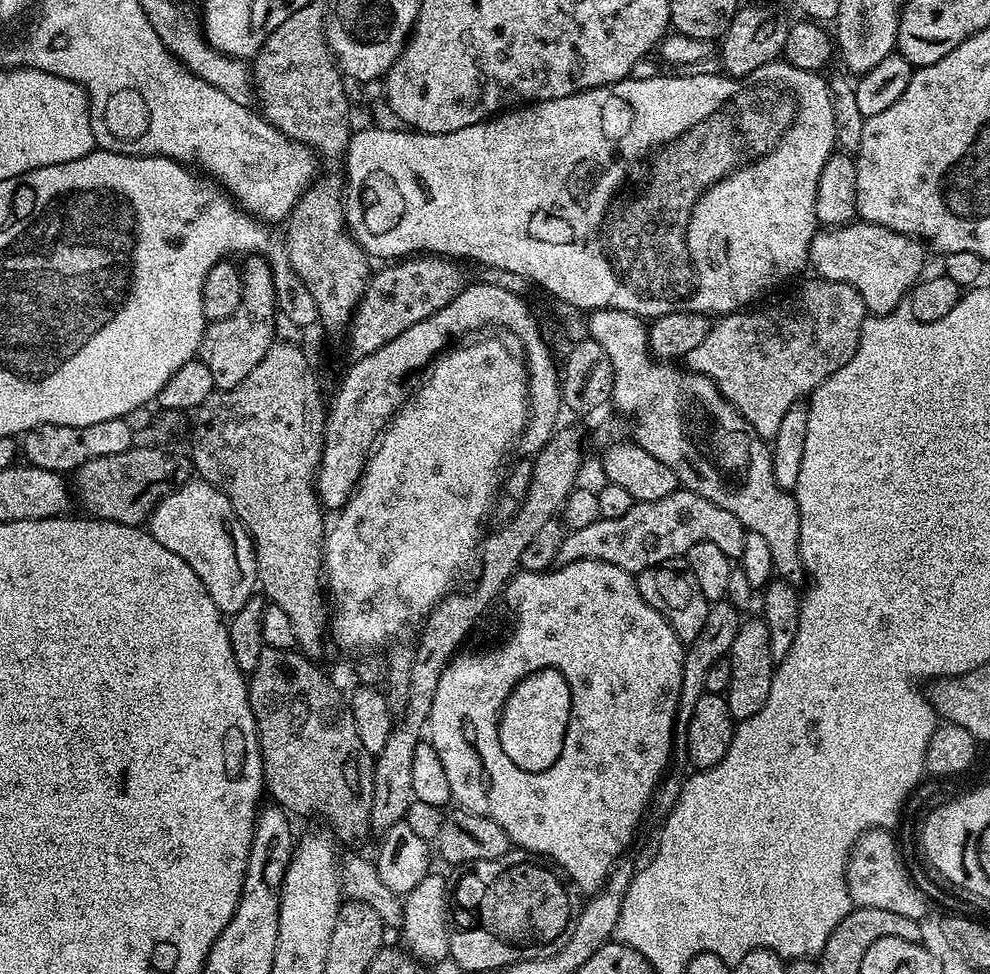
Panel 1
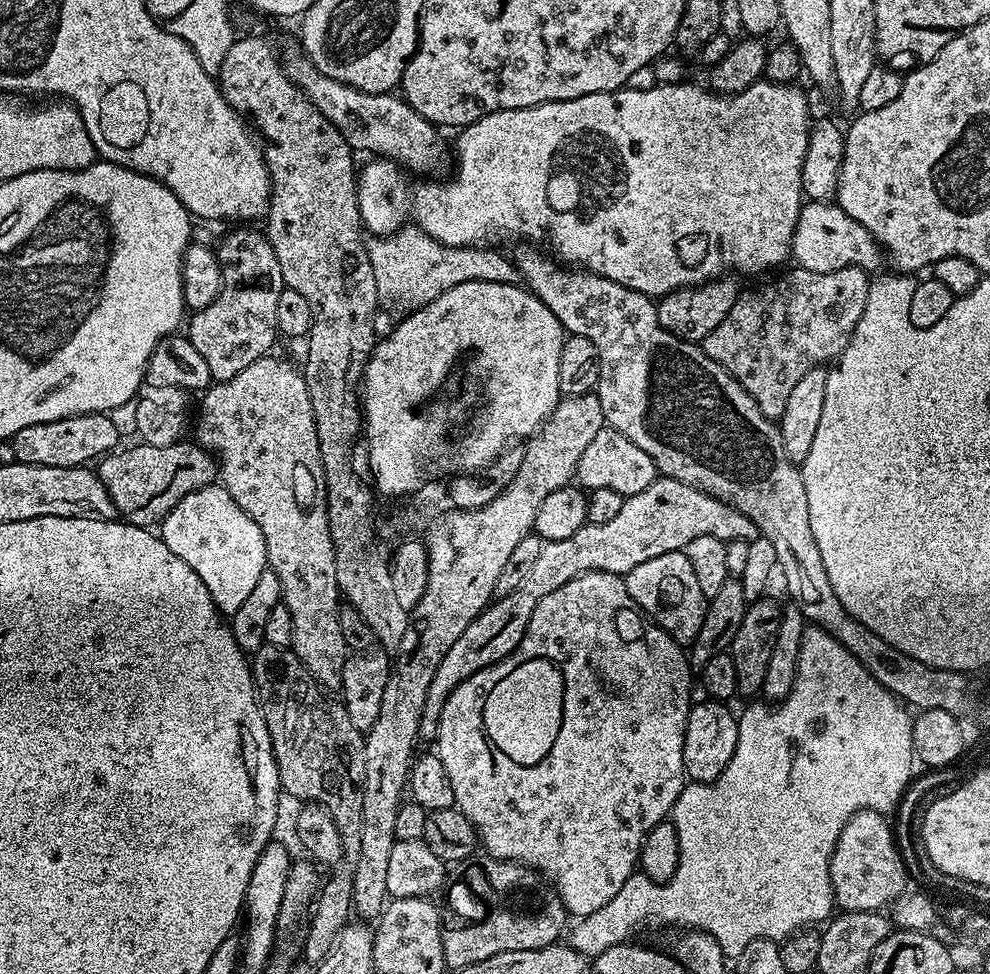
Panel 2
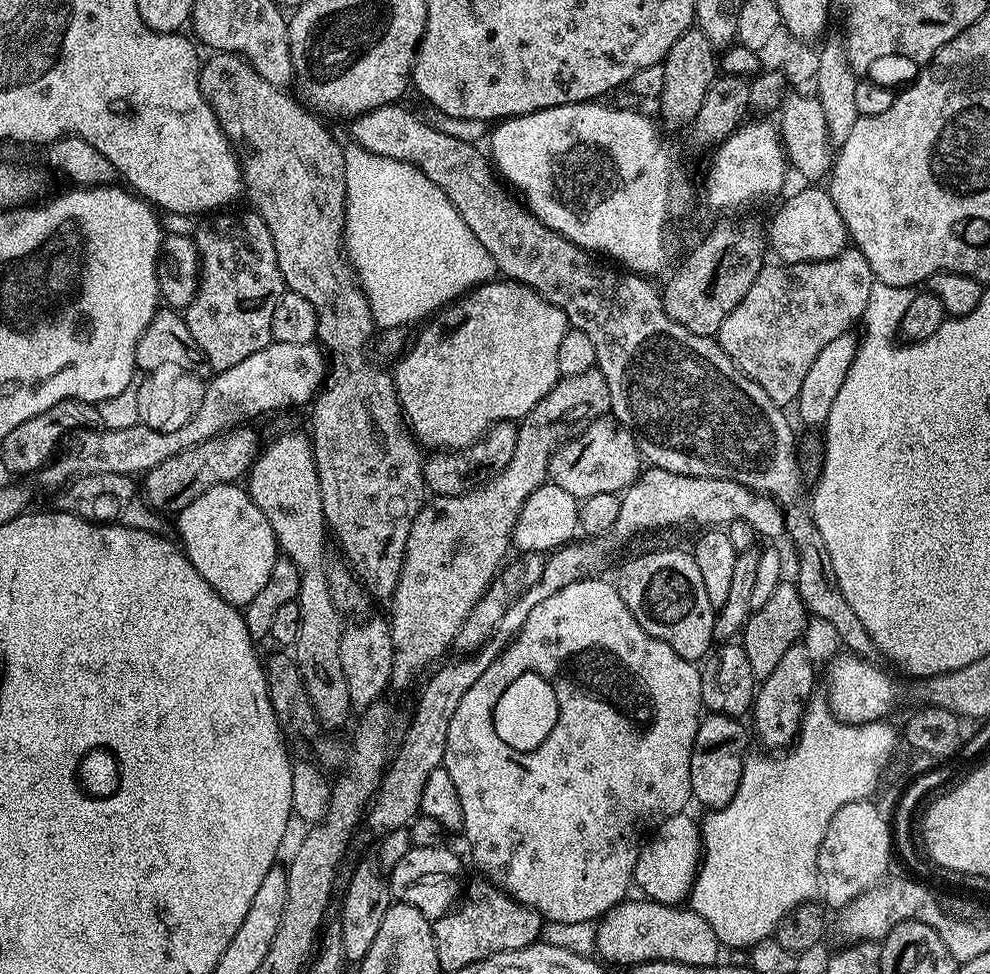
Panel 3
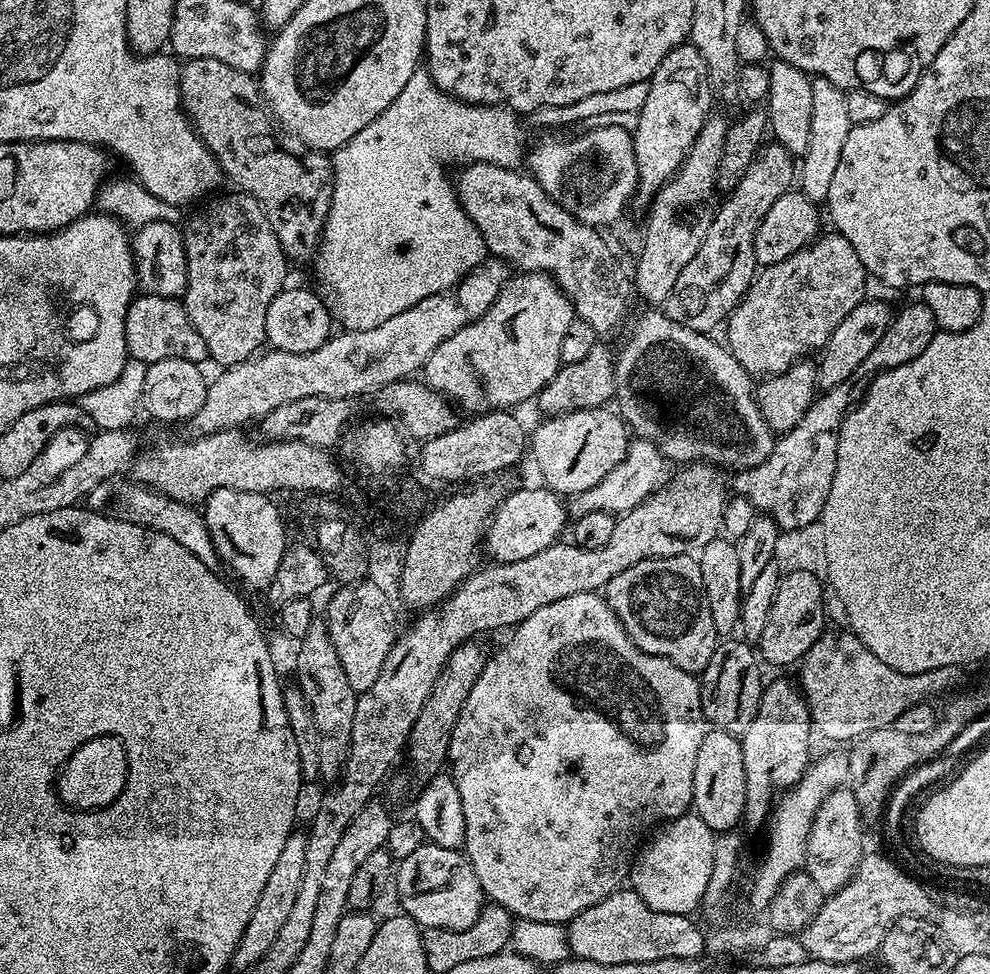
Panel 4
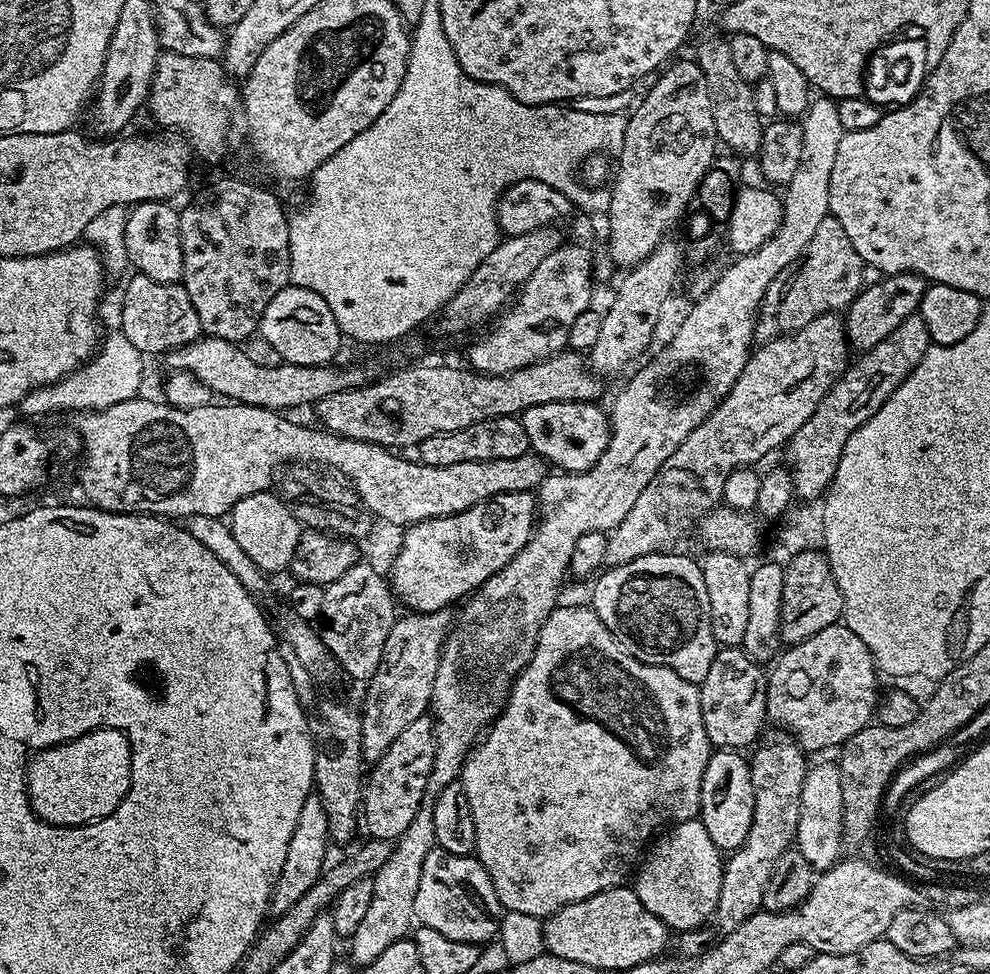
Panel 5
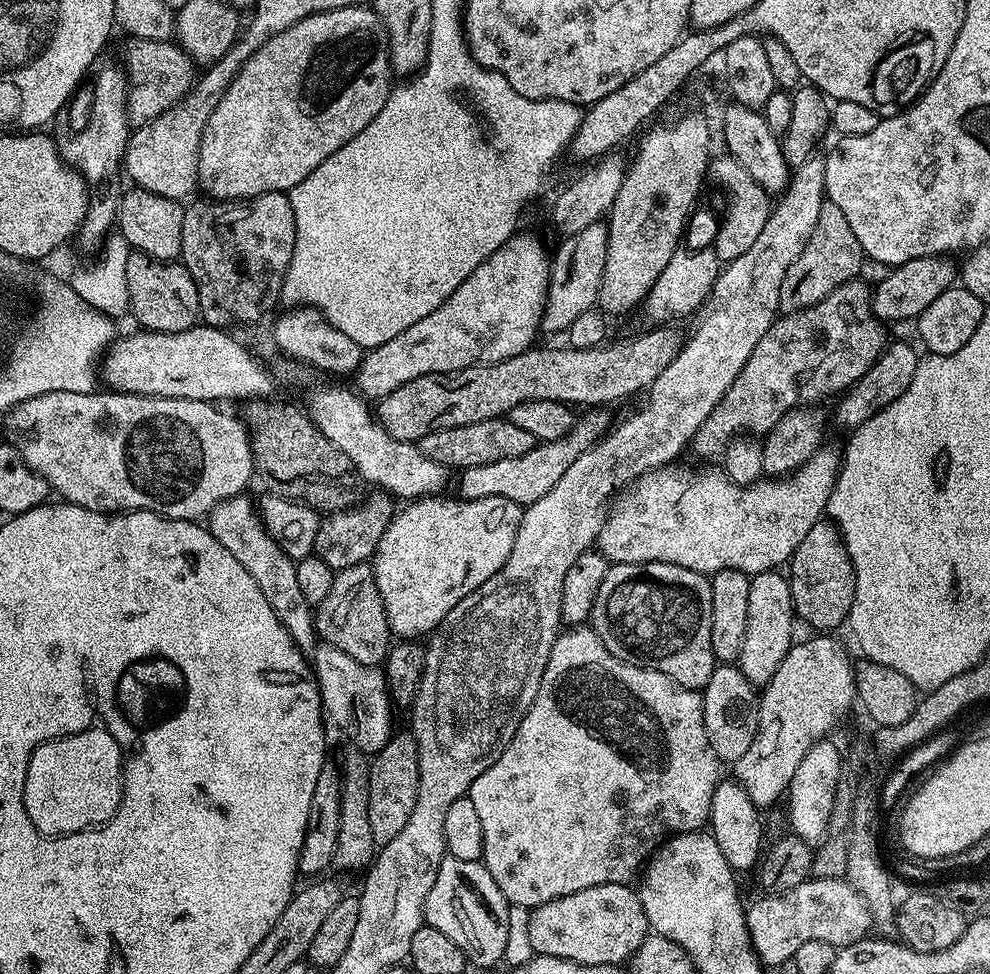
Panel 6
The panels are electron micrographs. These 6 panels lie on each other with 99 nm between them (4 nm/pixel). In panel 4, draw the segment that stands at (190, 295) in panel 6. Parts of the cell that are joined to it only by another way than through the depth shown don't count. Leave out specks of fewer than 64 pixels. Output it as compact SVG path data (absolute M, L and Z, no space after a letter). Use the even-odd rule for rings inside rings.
M140 294L133 299L124 319L126 322L126 346L133 361L142 364L161 362L162 359L188 359L203 365L209 359L202 334L194 330L183 303L177 298Z

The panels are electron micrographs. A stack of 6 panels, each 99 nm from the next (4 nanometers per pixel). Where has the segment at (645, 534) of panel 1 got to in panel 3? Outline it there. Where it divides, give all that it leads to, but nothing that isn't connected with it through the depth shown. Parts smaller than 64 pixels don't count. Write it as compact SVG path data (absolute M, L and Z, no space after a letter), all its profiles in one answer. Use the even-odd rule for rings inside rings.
M648 466L620 496L618 522L614 522L610 536L616 540L632 540L643 532L664 532L667 528L684 528L687 524L725 526L739 520L752 527L757 537L765 536L768 542L776 542L786 532L785 513L771 496L751 492L733 480L683 476ZM580 538L575 542L563 544L545 560L548 561L545 562L540 577L533 584L531 581L516 601L509 606L506 614L502 614L490 638L481 648L456 658L460 660L452 660L449 664L441 663L423 681L424 689L416 700L412 721L409 722L404 737L401 740L399 737L398 747L391 757L384 779L380 781L380 787L376 789L376 795L366 812L366 828L368 824L369 830L376 832L377 837L386 835L390 830L407 828L416 819L420 812L422 789L426 786L426 778L430 778L430 770L443 765L450 718L454 718L454 710L458 710L458 702L462 702L466 690L470 690L470 686L474 686L474 682L478 682L478 678L482 678L482 674L490 670L492 663L515 640L522 626L526 626L526 618L530 618L530 610L534 610L538 602L546 602L550 594L558 594L562 586L570 586L575 580L586 580L603 573L600 571L608 564L608 548L599 539ZM399 744L400 749L398 749Z

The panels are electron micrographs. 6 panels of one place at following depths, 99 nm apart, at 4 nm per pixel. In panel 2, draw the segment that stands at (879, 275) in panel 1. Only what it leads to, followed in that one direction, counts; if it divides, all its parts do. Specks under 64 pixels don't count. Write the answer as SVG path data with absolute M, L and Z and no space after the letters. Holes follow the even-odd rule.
M814 200L801 207L792 235L790 256L799 267L814 270L818 274L843 268L863 268L872 274L880 260L882 264L881 246L872 237L870 230L866 230L862 222L854 222L854 218L850 218L850 214L846 214L839 204L822 200Z

